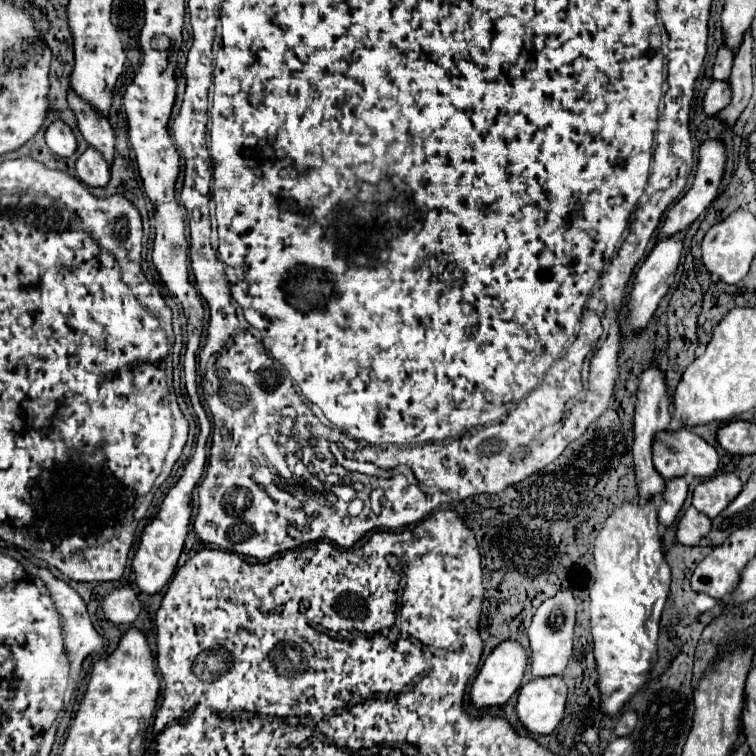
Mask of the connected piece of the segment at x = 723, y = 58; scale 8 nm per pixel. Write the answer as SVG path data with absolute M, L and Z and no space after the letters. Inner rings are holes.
M720 48L718 56L716 56L716 64L714 64L714 80L722 80L726 82L730 78L730 70L732 70L732 52L728 52L728 48Z

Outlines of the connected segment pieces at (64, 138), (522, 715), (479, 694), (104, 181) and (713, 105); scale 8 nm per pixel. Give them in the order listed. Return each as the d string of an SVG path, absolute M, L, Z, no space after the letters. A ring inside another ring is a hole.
M56 120L52 126L48 126L46 144L60 158L70 158L78 148L72 130L62 120Z
M560 676L530 680L518 692L516 714L530 736L552 734L564 716L566 684Z
M516 640L502 642L500 646L496 646L490 652L490 656L482 664L478 676L474 678L474 682L470 686L470 704L478 710L486 710L486 708L492 708L492 706L506 704L510 700L510 696L514 692L518 692L518 688L522 684L524 670L526 670L526 652L524 652L522 644L518 644Z
M88 148L82 154L82 158L76 162L76 172L78 178L90 188L104 188L110 182L110 168L94 148Z
M712 82L712 86L706 90L706 96L704 96L704 114L716 116L724 108L726 100L728 100L728 84Z

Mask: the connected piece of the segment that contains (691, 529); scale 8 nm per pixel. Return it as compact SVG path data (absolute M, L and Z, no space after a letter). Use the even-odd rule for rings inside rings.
M690 506L678 522L676 540L684 546L696 546L708 534L710 526L712 526L710 518L704 516L702 512L696 512L696 508Z

